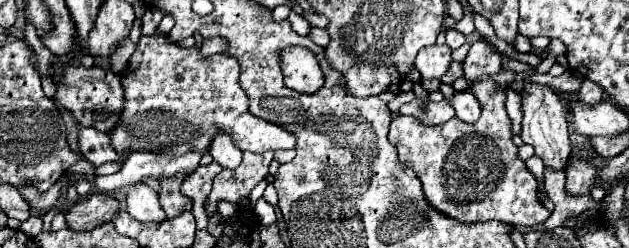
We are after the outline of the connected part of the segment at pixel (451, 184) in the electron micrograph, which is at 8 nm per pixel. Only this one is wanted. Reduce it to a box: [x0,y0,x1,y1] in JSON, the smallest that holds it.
[390,77,550,227]

